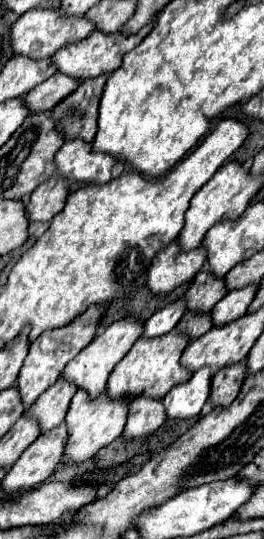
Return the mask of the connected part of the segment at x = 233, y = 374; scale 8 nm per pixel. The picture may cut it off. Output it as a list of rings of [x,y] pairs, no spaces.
[[[243,360],[243,364],[235,364],[235,368],[223,368],[223,372],[217,372],[211,384],[213,406],[229,406],[237,398],[245,376],[247,360]]]

